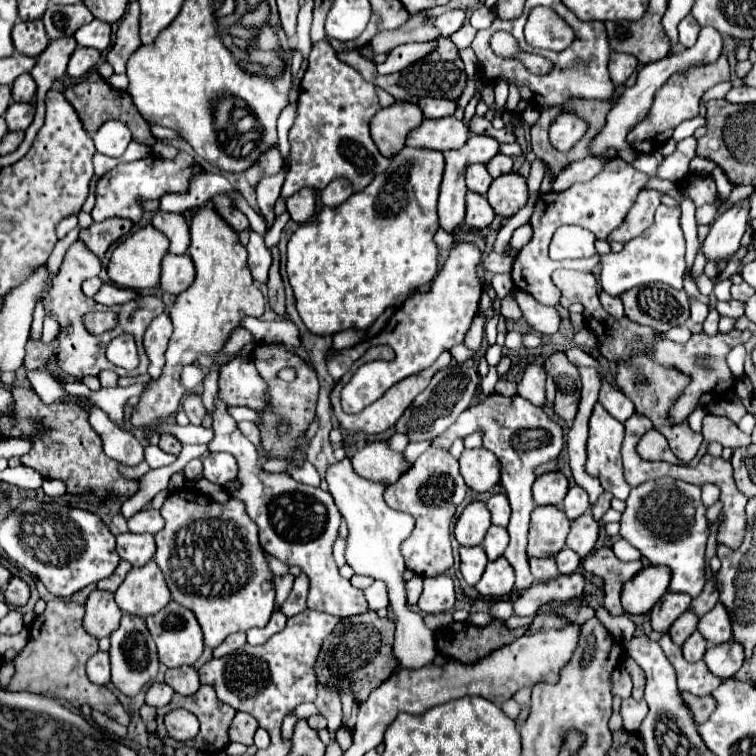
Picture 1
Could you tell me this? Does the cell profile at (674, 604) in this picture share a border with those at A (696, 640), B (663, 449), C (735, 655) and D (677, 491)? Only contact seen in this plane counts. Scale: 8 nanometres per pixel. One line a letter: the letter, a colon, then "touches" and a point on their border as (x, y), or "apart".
A: apart
B: apart
C: apart
D: touches (681, 592)

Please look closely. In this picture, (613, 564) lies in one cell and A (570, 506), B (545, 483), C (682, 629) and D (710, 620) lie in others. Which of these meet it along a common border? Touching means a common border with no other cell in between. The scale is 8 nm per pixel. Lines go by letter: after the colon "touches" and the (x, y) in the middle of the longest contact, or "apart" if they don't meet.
A: apart
B: apart
C: apart
D: apart

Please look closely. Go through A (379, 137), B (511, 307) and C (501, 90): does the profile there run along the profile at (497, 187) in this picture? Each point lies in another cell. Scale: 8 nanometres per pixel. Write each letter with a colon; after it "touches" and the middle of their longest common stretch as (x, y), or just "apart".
A: apart
B: apart
C: apart

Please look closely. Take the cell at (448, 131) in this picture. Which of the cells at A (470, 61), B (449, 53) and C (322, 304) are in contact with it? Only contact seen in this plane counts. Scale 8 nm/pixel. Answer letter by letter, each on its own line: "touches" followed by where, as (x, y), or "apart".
A: apart
B: apart
C: touches (425, 147)

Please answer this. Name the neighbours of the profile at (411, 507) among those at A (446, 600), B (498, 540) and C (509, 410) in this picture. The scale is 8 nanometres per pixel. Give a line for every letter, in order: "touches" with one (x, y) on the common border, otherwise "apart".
A: touches (437, 575)
B: apart
C: touches (441, 446)

